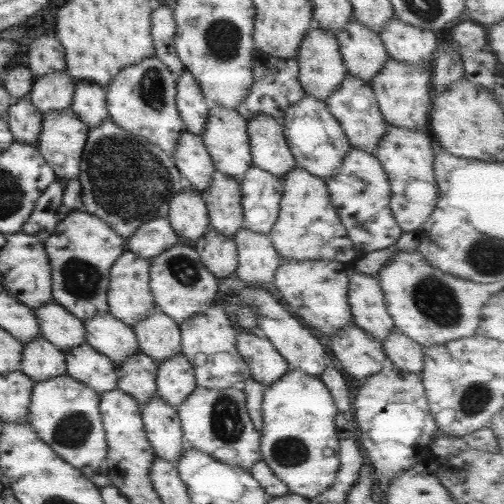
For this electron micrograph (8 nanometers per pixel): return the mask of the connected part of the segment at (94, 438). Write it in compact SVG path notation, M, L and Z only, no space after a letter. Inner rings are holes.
M68 374L56 376L55 378L33 384L33 389L31 392L31 403L29 406L29 413L27 414L27 422L37 432L40 441L44 441L44 443L48 444L48 447L52 448L56 455L60 456L60 458L63 458L68 464L75 466L78 470L80 470L80 472L82 472L82 474L84 474L86 478L88 478L88 480L91 480L98 488L102 489L105 486L111 484L111 480L108 478L109 470L107 467L107 462L105 461L108 450L105 436L105 428L103 427L103 420L101 417L101 412L99 411L100 399L100 395L94 389L76 381L76 379L70 377Z

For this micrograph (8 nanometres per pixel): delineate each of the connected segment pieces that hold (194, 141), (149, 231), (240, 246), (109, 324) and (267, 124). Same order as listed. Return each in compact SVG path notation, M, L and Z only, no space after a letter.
M183 130L172 157L189 186L206 193L213 181L215 168L201 135Z
M167 217L154 218L140 226L128 238L127 250L139 257L151 260L180 242Z
M241 229L233 236L237 246L237 276L246 284L273 282L282 258L266 234Z
M110 312L94 315L83 325L86 330L85 342L96 353L107 356L116 370L122 367L129 356L140 352L133 328L116 319Z
M263 113L256 115L247 121L247 131L252 165L280 179L295 167L283 125L276 119Z

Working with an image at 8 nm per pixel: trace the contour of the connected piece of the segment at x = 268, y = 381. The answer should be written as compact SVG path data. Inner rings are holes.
M241 329L239 334L236 332L236 350L248 364L255 384L264 389L288 373L286 359L259 332L246 329Z

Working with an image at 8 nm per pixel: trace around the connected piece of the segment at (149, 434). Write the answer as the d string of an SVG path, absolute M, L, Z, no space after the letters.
M155 394L150 402L142 405L141 415L145 426L146 439L150 442L154 455L176 465L177 460L181 457L180 455L184 453L184 448L187 447L177 409Z

